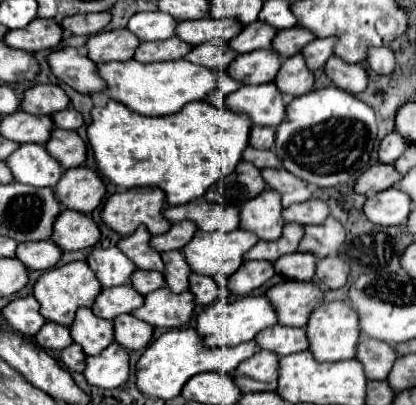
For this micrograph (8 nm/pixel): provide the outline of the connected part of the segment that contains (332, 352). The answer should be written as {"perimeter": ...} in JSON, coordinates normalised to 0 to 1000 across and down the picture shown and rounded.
{"perimeter":[[[791,746],[791,751],[762,756],[762,765],[748,770],[748,785],[738,795],[738,820],[748,840],[743,864],[767,894],[839,889],[839,884],[853,884],[858,874],[868,810],[863,810],[863,780],[839,746]]]}

